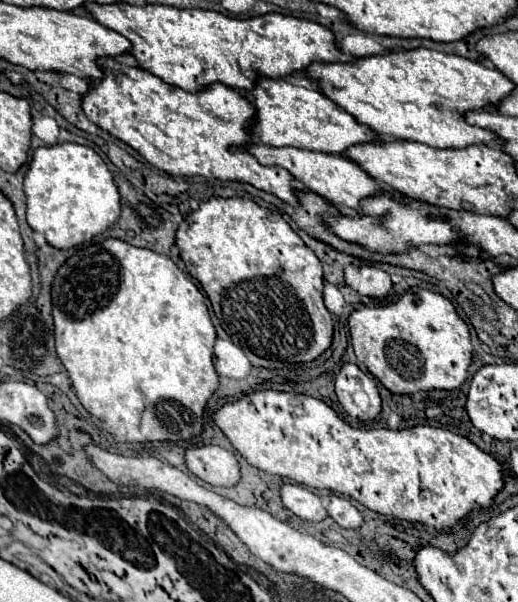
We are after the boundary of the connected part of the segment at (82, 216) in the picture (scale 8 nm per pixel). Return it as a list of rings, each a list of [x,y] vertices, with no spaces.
[[[77,143],[35,149],[25,175],[25,195],[27,223],[33,231],[43,233],[55,249],[69,249],[91,241],[115,225],[121,215],[119,191],[105,161],[93,149]]]

